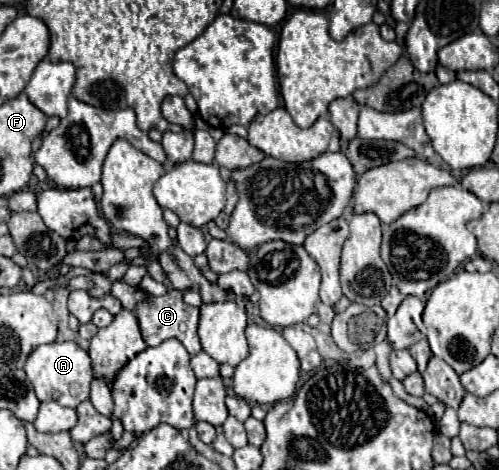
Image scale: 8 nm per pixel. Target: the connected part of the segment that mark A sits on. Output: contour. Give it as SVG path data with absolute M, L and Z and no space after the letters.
M53 342L39 346L37 350L31 352L25 364L27 378L35 386L37 398L41 402L53 400L61 406L75 408L83 400L89 398L89 384L93 380L93 368L91 368L91 358L87 350L83 350L77 342Z

